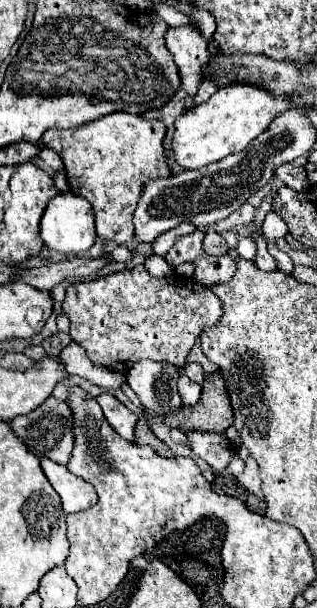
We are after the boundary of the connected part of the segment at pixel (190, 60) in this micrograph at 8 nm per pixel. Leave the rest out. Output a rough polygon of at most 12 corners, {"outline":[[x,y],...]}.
{"outline":[[195,25],[169,27],[165,43],[183,91],[195,97],[209,61]]}

